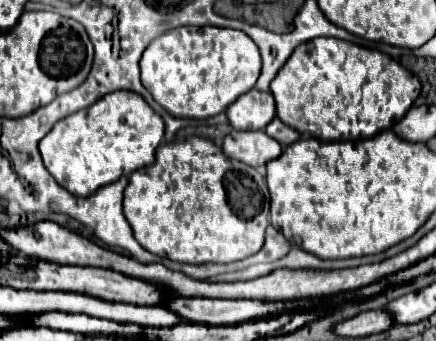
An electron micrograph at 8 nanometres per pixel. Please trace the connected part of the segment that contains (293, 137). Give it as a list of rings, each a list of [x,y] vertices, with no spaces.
[[[275,118],[275,120],[265,128],[265,132],[267,132],[269,136],[273,136],[281,146],[289,146],[289,144],[293,144],[293,142],[297,142],[297,140],[301,138],[301,134],[299,134],[295,128],[289,128],[289,126],[283,124],[279,118]]]

